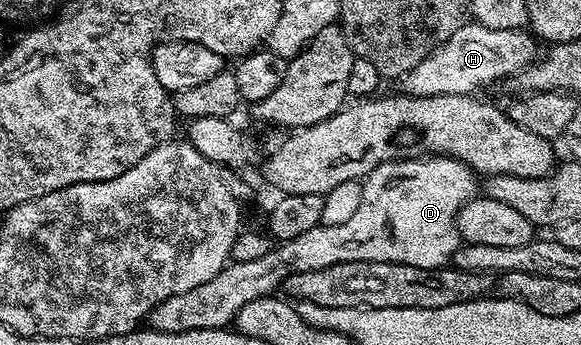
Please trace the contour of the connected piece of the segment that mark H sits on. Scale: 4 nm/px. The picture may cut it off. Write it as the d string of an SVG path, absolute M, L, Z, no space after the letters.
M468 21L464 27L457 29L457 33L453 33L453 37L433 49L433 53L429 53L421 65L403 76L402 90L417 97L469 95L478 92L478 87L487 87L510 75L518 76L536 58L534 42L536 40L523 29L489 29L480 23Z

